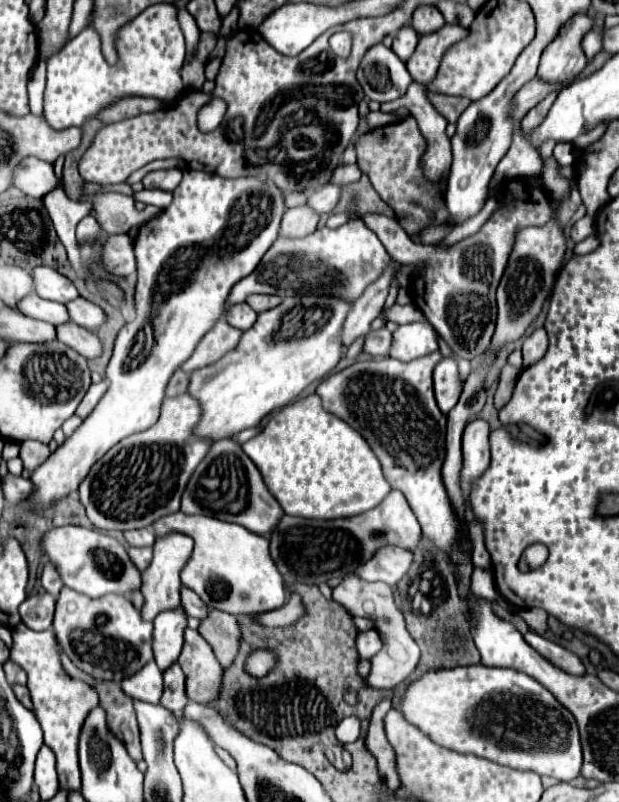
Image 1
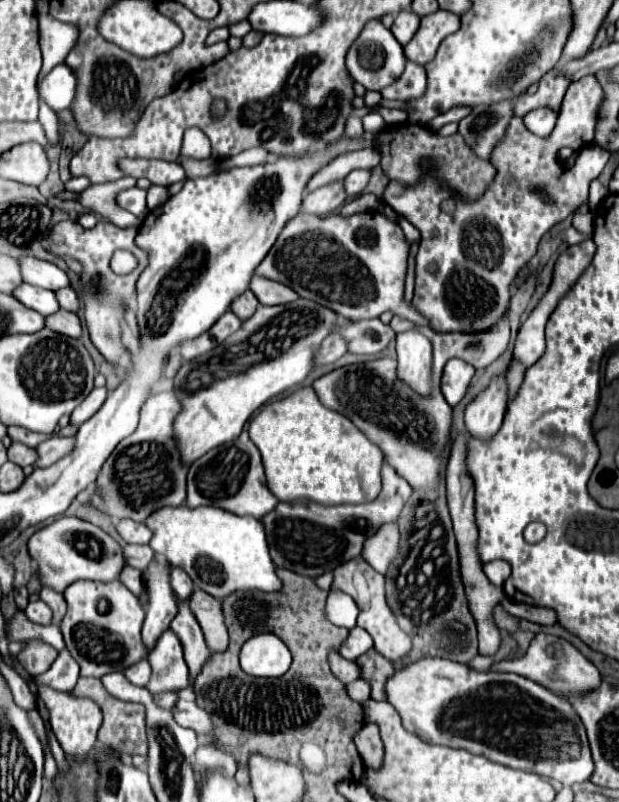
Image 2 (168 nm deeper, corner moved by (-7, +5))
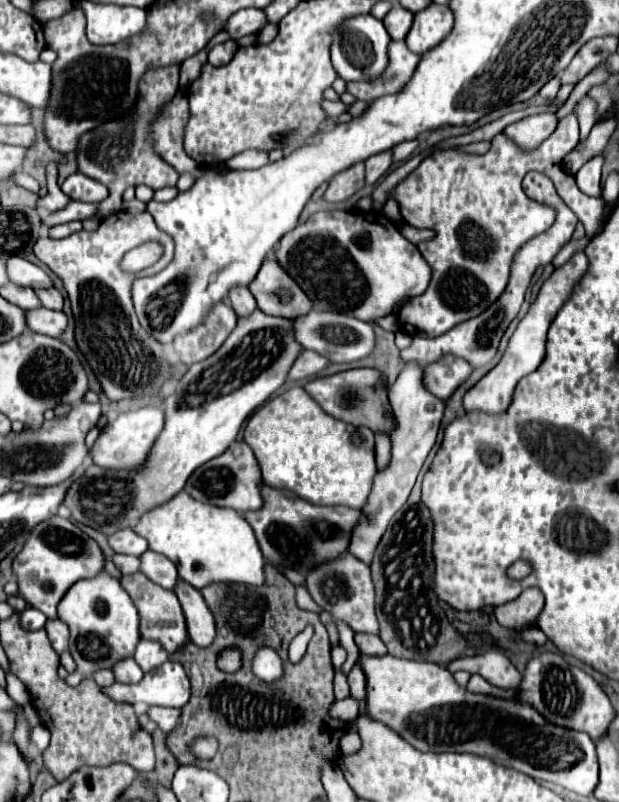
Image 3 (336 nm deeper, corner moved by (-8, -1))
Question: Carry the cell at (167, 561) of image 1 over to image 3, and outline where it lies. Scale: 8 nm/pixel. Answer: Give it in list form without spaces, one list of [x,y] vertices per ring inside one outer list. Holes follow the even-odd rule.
[[[140,640],[136,646],[134,660],[146,674],[146,672],[152,672],[154,668],[162,666],[168,660],[168,652],[164,652],[164,648],[160,648],[160,644],[156,644],[152,640]]]

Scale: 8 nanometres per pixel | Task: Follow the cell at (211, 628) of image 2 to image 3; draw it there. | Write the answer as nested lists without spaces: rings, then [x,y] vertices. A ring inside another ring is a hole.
[[[184,580],[176,582],[174,594],[182,604],[182,612],[188,626],[188,640],[200,648],[212,644],[212,640],[216,638],[216,628],[214,628],[212,612],[204,604],[202,594]]]

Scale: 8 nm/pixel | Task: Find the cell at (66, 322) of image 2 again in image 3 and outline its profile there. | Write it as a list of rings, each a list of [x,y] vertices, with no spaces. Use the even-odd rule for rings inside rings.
[[[48,308],[28,310],[26,316],[28,316],[28,328],[32,332],[46,334],[46,336],[52,336],[52,338],[60,338],[60,334],[64,332],[66,322],[68,322],[64,312],[48,310]]]

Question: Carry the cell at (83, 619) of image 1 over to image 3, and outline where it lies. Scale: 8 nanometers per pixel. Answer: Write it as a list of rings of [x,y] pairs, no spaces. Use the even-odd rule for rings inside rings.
[[[98,572],[94,578],[72,584],[58,604],[58,618],[70,628],[70,654],[78,664],[78,670],[66,678],[68,686],[78,686],[98,668],[112,668],[118,660],[132,656],[140,642],[138,610],[120,582],[106,572]]]

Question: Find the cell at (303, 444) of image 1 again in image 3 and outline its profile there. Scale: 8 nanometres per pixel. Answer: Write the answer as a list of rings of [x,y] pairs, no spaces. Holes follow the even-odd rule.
[[[300,386],[290,388],[280,396],[268,400],[264,406],[260,406],[246,422],[244,442],[252,448],[260,464],[262,480],[272,488],[288,488],[296,492],[300,498],[318,506],[350,506],[350,508],[364,506],[370,494],[372,480],[376,474],[374,432],[366,426],[356,428],[352,424],[328,416]]]

